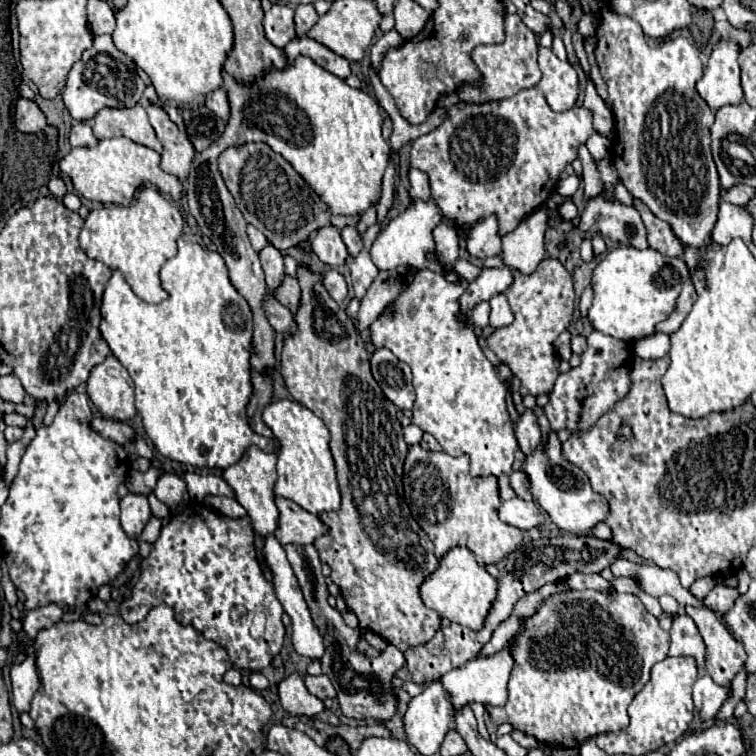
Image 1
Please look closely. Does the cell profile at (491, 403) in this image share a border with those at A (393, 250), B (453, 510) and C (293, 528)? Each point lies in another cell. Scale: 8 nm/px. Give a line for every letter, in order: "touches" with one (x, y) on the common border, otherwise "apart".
A: touches (430, 269)
B: touches (469, 464)
C: apart

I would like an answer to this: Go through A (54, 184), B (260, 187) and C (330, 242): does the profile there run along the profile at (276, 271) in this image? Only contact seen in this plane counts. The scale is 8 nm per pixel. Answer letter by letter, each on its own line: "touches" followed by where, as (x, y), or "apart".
A: apart
B: touches (275, 247)
C: apart

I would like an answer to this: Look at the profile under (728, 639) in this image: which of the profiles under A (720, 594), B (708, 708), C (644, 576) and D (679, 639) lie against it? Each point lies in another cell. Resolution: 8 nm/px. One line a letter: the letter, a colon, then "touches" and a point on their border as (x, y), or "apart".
A: touches (713, 611)
B: touches (714, 680)
C: touches (692, 605)
D: touches (700, 635)

